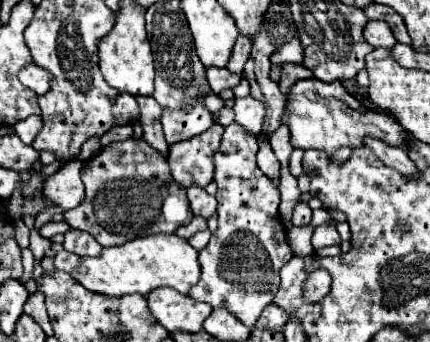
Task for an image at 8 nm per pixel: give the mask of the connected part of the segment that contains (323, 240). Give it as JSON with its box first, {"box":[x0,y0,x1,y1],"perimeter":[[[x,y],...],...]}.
{"box":[313,225,341,249],"perimeter":[[[321,225],[313,233],[313,247],[315,249],[329,247],[329,245],[339,245],[339,243],[341,243],[341,237],[339,237],[339,233],[333,225]]]}

